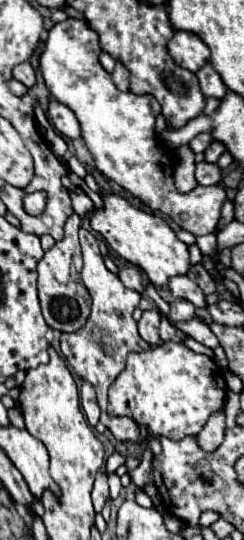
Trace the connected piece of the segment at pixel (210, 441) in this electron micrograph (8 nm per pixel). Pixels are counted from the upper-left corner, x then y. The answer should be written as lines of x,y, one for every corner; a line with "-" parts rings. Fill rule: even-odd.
215,411
207,419
205,427
199,431
201,449
205,449
207,453
213,453
219,447
219,441
223,441
223,433
225,433
225,413

